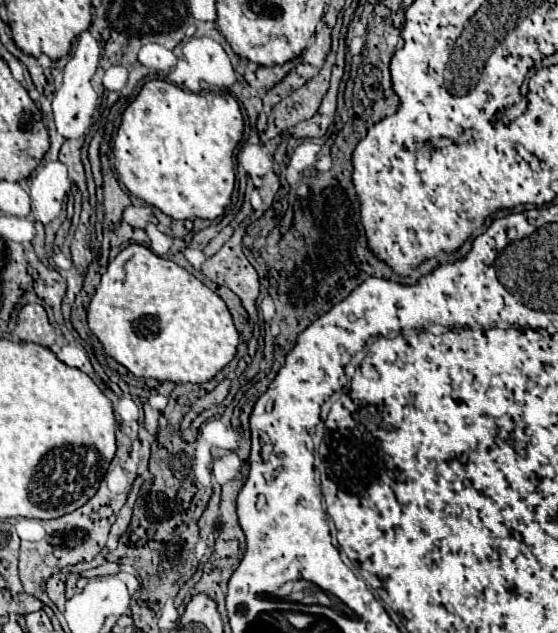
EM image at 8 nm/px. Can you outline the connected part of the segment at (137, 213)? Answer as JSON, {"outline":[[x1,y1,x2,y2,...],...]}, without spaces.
{"outline":[[126,207,124,209,124,221,132,227,138,227,138,229,144,229,148,221,152,221,152,209,150,207]]}

